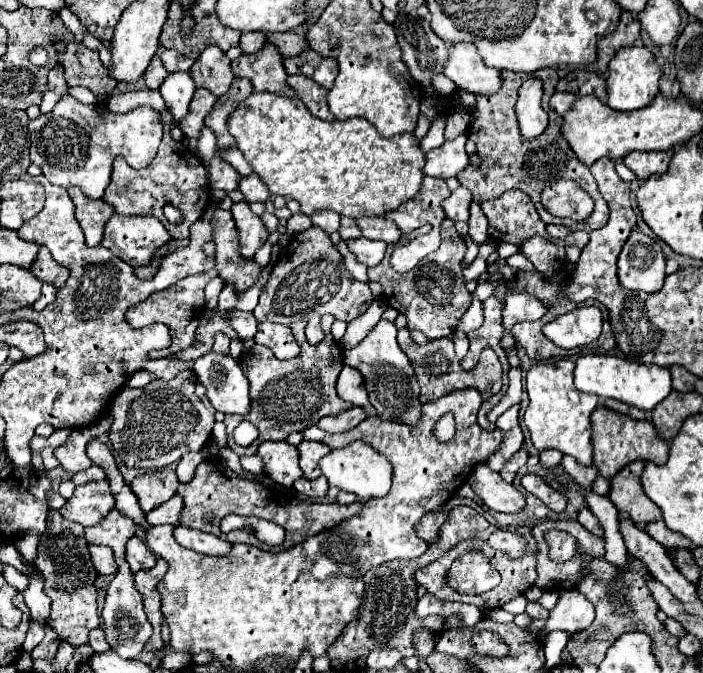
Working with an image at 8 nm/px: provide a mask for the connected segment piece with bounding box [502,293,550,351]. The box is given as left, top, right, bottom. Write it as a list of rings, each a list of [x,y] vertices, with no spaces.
[[[510,293],[506,295],[506,305],[502,311],[504,332],[502,347],[505,351],[514,349],[516,340],[512,336],[512,325],[520,321],[534,321],[544,317],[544,313],[550,309],[550,305],[544,305],[540,299],[528,295],[528,293]]]

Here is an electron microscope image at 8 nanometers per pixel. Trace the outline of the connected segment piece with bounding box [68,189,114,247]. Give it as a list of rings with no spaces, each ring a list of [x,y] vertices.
[[[68,189],[68,195],[74,201],[76,219],[84,231],[86,243],[90,247],[100,245],[102,235],[104,235],[104,225],[114,215],[112,205],[108,205],[102,199],[96,199],[96,201],[88,199],[88,197],[84,197],[84,193],[80,189]]]

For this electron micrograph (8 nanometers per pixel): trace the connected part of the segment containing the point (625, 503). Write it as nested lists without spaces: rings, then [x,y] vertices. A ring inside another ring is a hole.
[[[634,461],[626,465],[618,475],[612,477],[612,489],[608,495],[618,507],[618,511],[628,515],[636,525],[646,525],[662,519],[662,513],[656,507],[656,503],[652,503],[642,491],[640,475],[644,467],[644,461]]]

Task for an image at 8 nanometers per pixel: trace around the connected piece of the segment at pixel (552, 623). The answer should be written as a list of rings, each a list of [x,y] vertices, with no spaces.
[[[566,591],[562,593],[558,605],[550,611],[550,617],[546,621],[546,629],[542,635],[562,629],[562,631],[582,631],[590,627],[594,621],[594,605],[582,597],[578,591]]]

